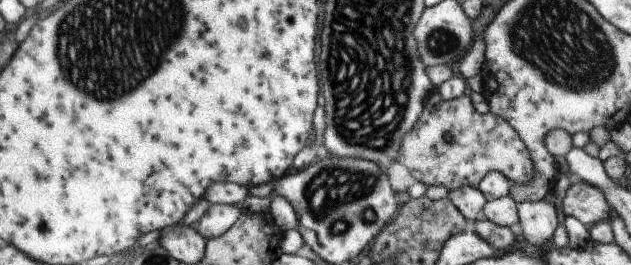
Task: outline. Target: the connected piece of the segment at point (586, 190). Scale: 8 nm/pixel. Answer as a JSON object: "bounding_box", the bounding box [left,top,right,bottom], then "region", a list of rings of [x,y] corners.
{"bounding_box":[561,180,612,228],"region":[[[581,180],[568,186],[561,208],[564,215],[573,216],[587,228],[612,217],[610,204],[603,192]]]}

